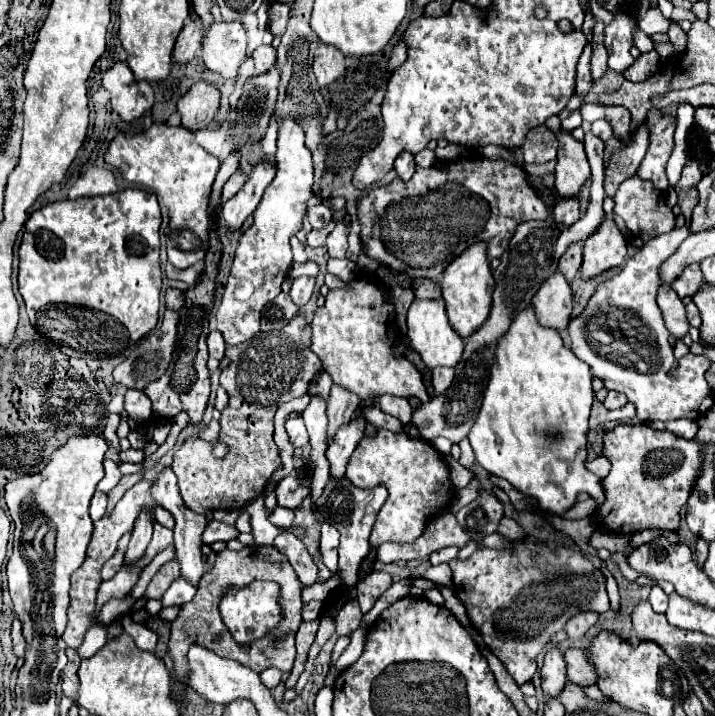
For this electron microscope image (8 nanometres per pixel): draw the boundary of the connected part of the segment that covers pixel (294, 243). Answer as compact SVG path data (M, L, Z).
M296 236L291 237L290 244L293 252L293 261L304 263L307 261L304 245Z

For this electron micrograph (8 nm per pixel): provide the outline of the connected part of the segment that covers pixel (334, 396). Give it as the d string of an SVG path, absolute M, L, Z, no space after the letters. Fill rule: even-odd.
M337 384L331 386L329 392L329 402L327 402L327 416L329 416L329 438L333 436L333 432L337 432L337 428L341 428L343 424L349 422L349 418L353 416L353 412L361 406L361 400L357 400L357 396L353 392L347 392L343 388L337 388Z

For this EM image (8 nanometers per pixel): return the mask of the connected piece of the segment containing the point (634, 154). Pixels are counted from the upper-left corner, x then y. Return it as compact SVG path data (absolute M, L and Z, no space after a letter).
M643 124L641 128L637 128L631 134L631 144L625 146L623 152L613 156L613 162L605 168L605 194L607 196L615 196L619 184L623 180L627 180L629 176L633 176L647 152L649 146L649 130Z

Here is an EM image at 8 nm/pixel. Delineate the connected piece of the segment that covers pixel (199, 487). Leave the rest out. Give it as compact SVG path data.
M303 314L293 316L285 328L273 330L273 332L259 332L251 340L237 344L237 346L227 346L227 358L231 360L227 368L221 372L221 386L229 394L229 406L221 412L221 440L229 446L229 454L225 458L215 458L211 454L213 448L205 444L201 438L189 438L181 448L173 454L173 472L179 480L179 490L185 500L187 508L193 508L193 512L205 514L205 508L245 508L249 500L257 498L263 494L271 474L281 466L279 458L279 448L273 442L273 416L277 408L293 398L299 398L307 392L307 386L311 378L321 370L321 360L319 356L311 350L311 324L305 320Z

